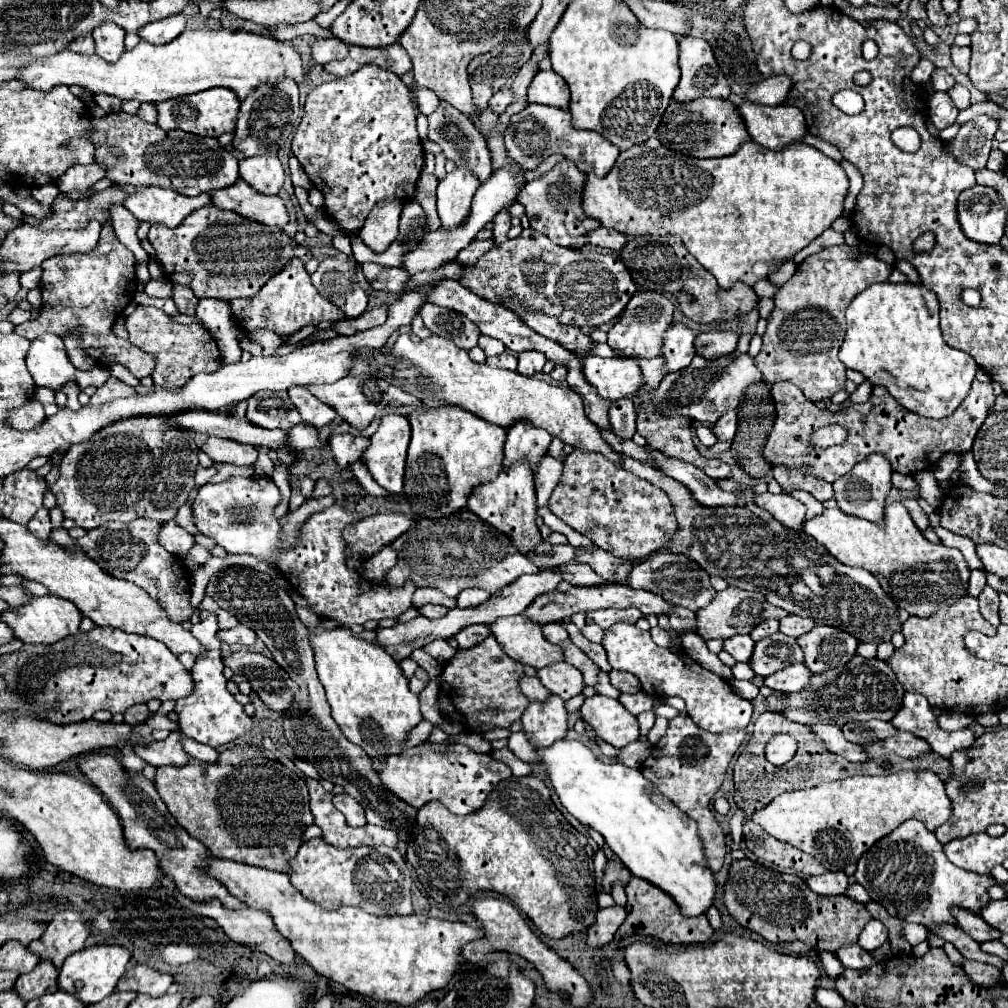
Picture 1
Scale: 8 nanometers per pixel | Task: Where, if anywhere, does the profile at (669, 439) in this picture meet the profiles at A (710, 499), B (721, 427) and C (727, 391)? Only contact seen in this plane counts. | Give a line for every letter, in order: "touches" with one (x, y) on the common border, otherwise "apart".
A: touches (682, 460)
B: apart
C: touches (671, 416)

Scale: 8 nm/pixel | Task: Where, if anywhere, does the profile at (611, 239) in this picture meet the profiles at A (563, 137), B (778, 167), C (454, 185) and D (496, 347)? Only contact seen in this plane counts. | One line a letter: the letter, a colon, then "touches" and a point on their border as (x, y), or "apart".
A: apart
B: touches (615, 230)
C: apart
D: apart

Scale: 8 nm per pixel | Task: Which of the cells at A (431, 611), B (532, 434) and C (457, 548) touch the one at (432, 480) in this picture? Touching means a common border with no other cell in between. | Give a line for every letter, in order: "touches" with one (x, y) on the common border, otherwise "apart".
A: apart
B: touches (502, 448)
C: touches (440, 517)

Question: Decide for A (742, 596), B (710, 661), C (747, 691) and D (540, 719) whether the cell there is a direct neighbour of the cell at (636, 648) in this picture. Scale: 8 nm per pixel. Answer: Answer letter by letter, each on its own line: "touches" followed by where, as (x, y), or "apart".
A: apart
B: touches (704, 667)
C: touches (738, 693)
D: apart

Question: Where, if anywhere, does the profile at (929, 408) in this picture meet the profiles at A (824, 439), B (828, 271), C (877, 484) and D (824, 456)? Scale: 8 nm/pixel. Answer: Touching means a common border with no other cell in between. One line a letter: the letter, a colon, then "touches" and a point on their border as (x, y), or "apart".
A: apart
B: touches (846, 321)
C: apart
D: touches (919, 414)

